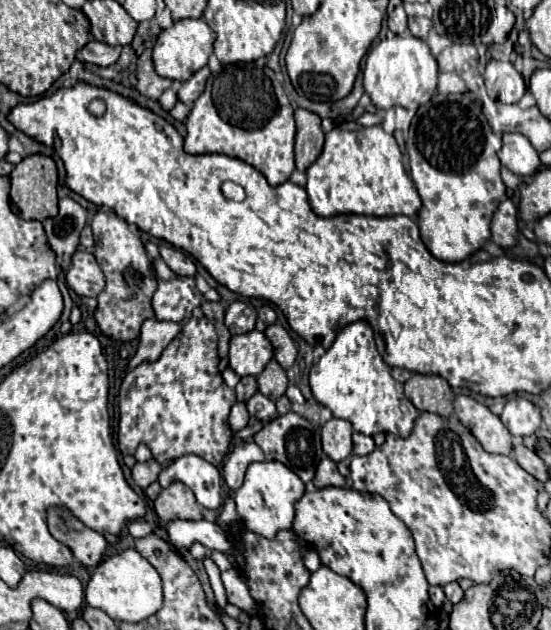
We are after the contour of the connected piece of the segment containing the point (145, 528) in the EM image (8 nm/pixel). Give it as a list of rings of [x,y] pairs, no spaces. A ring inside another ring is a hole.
[[[132,521],[128,524],[128,532],[134,538],[142,538],[151,533],[158,525],[146,521]]]

